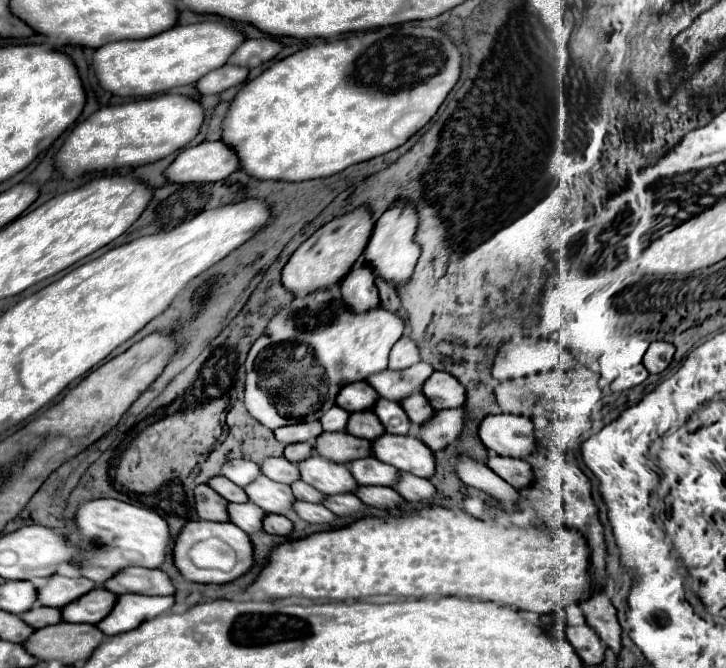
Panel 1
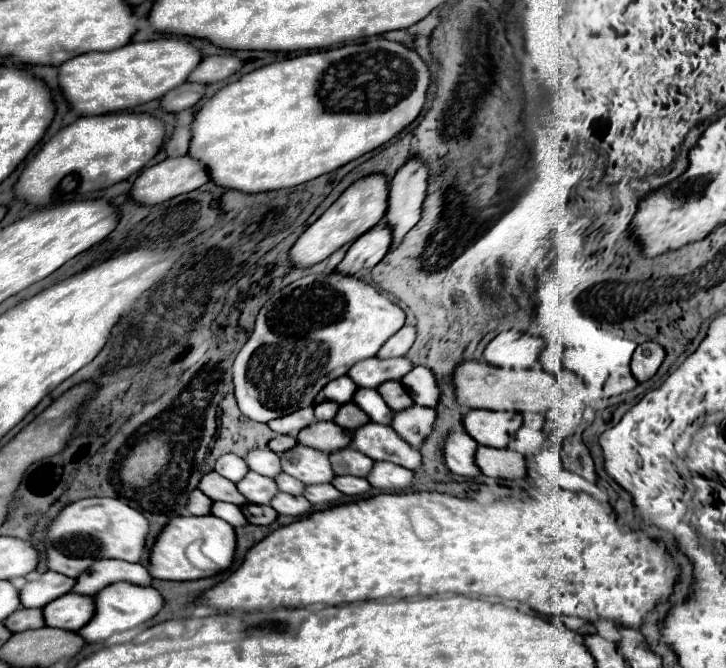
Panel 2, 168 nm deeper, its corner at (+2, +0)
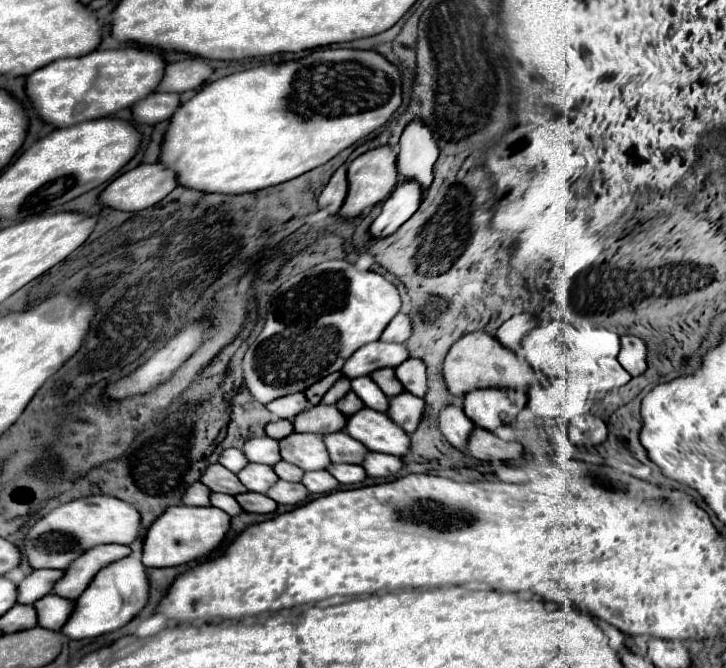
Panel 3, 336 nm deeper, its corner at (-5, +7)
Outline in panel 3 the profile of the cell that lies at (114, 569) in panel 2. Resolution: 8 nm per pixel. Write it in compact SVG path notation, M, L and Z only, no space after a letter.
M111 544L111 546L97 546L95 550L87 550L87 554L79 556L79 560L67 568L65 576L55 584L53 592L77 600L87 590L87 586L91 584L91 580L97 576L99 570L127 556L131 556L129 546Z

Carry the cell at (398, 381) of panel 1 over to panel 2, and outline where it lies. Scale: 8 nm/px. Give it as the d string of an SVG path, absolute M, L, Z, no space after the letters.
M368 357L348 371L348 377L358 385L358 387L378 387L384 381L400 381L414 365L406 357L394 357L394 359L378 359L378 357Z

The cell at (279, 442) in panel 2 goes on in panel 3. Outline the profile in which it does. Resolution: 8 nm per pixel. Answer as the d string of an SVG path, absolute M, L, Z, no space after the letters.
M277 420L277 422L271 422L265 426L265 432L269 438L275 438L275 440L281 440L281 438L287 438L291 432L293 432L293 424L289 420Z

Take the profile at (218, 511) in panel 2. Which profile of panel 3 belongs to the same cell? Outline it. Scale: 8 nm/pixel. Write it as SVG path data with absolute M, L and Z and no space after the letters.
M211 494L211 506L221 508L221 510L227 512L229 516L237 516L237 514L243 512L241 506L239 506L239 502L237 502L235 496L231 496L231 494Z

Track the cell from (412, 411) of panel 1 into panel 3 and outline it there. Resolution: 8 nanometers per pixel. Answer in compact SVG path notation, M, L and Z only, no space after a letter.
M387 368L387 370L375 370L375 374L371 374L371 378L377 382L377 386L383 390L383 394L387 394L389 398L405 392L403 384L397 380L395 370Z

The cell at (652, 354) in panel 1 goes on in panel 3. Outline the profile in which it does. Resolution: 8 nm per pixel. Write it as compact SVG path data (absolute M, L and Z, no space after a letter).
M621 336L619 362L631 376L639 376L649 368L647 366L647 352L649 352L647 344L641 338L637 338L637 336Z

